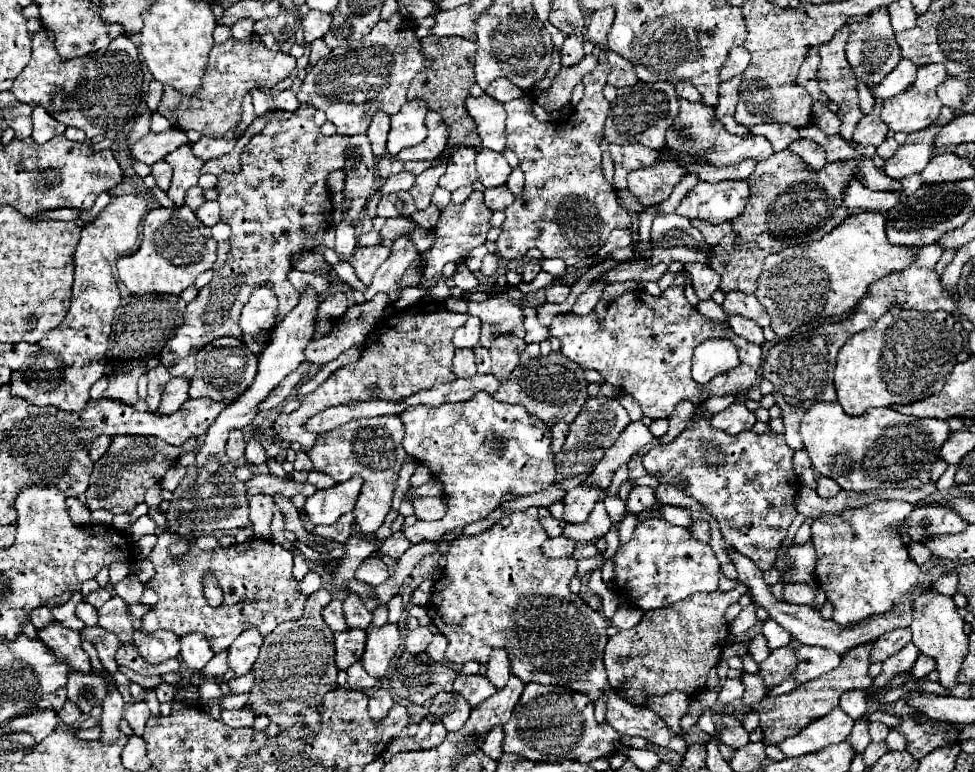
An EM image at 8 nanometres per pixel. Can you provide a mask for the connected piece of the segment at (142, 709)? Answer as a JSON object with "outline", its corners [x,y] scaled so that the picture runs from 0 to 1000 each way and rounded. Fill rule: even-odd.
{"outline":[[[134,909],[134,912],[130,912],[130,917],[126,922],[126,930],[132,935],[136,948],[141,953],[145,953],[147,943],[149,943],[149,935],[153,930],[153,915],[149,909]]]}

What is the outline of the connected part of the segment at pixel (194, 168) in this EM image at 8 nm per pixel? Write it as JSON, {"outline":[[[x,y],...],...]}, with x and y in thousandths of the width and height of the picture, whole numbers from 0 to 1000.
{"outline":[[[190,187],[190,189],[182,192],[179,197],[171,199],[169,207],[177,218],[177,233],[171,246],[171,254],[177,259],[179,269],[186,269],[190,264],[190,249],[196,241],[202,241],[208,207],[204,207],[196,199],[196,187]]]}

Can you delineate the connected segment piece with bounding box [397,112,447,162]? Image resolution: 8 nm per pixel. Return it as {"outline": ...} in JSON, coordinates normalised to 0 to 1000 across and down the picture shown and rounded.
{"outline":[[[440,145],[438,148],[438,179],[417,194],[411,194],[407,199],[409,207],[424,207],[424,210],[434,210],[434,207],[446,207],[458,184],[458,166],[454,161],[454,153],[448,145]]]}

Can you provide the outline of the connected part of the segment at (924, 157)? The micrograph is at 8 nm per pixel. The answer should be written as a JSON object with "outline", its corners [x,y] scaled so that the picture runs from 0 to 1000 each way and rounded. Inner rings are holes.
{"outline":[[[951,166],[945,171],[932,174],[928,187],[922,189],[920,199],[908,210],[908,225],[918,233],[924,233],[928,228],[945,223],[957,202],[957,194],[959,194],[957,179],[959,179],[961,168],[963,166]],[[955,168],[957,168],[957,174],[955,174]]]}

